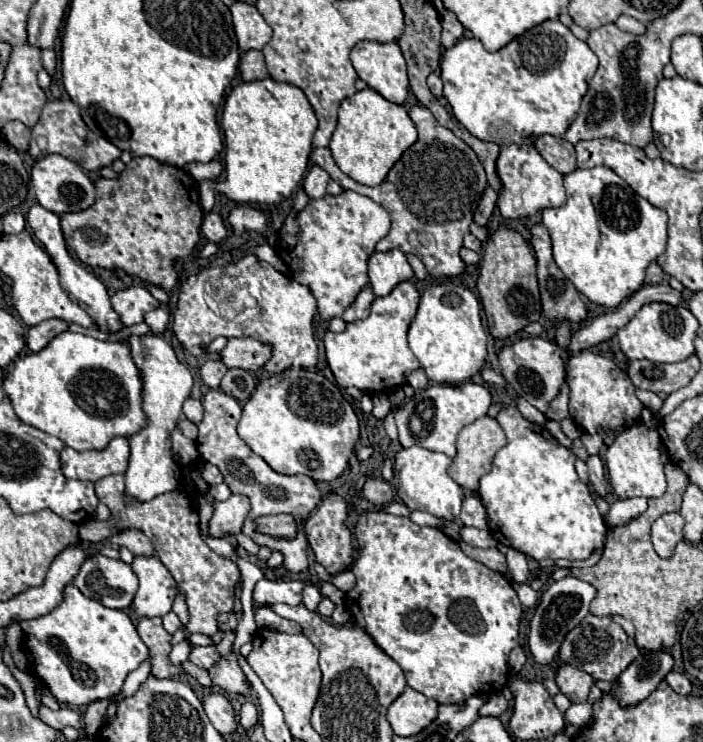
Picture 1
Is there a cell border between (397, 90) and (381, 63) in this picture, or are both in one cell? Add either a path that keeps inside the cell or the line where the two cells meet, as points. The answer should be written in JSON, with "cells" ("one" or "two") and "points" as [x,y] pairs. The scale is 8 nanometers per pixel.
{"cells":"one","points":[[385,86]]}

